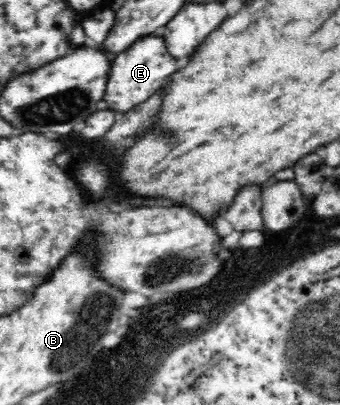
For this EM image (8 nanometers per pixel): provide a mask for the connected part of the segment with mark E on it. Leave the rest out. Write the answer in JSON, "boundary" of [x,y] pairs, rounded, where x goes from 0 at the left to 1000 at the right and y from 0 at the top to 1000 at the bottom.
{"boundary":[[[441,84],[406,94],[388,111],[326,143],[306,247],[312,247],[318,267],[335,272],[335,279],[365,279],[376,269],[400,264],[400,257],[424,254],[441,235],[453,235],[465,220],[482,215],[482,205],[494,200],[494,190],[506,180],[524,175],[518,146],[506,146],[482,94],[465,86]]]}

